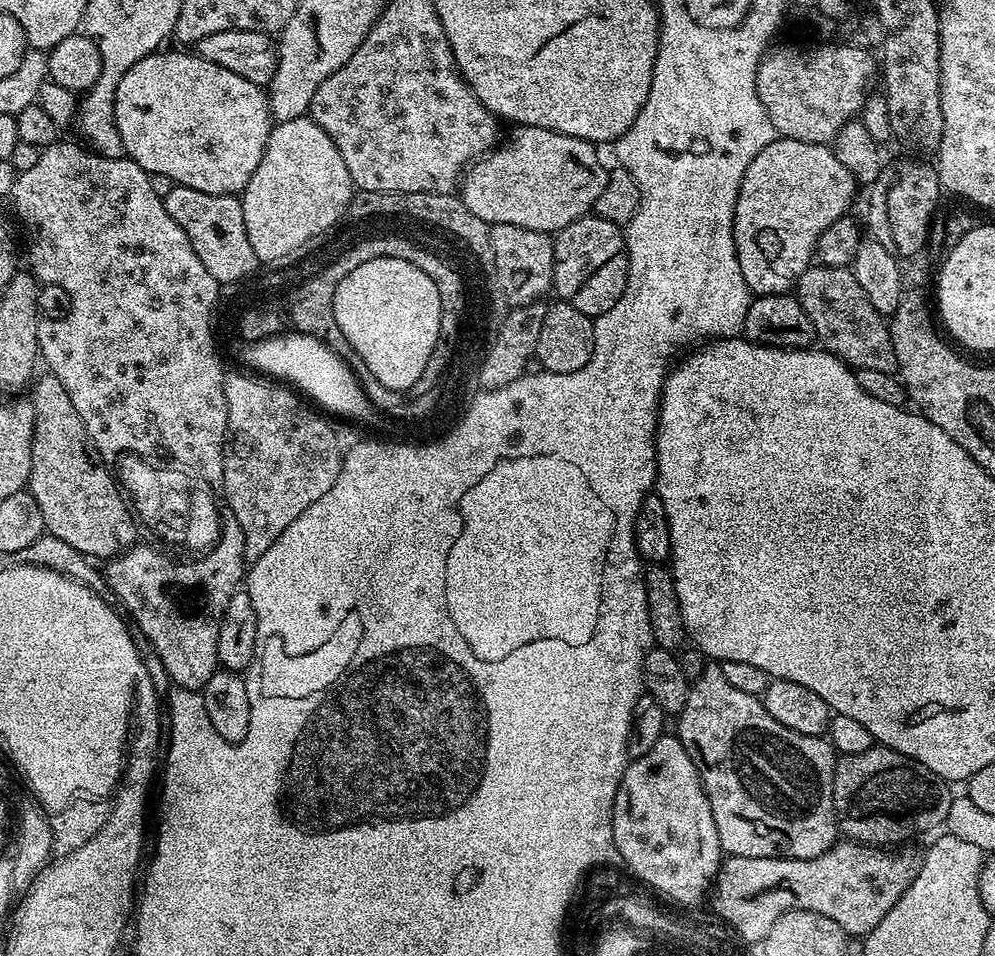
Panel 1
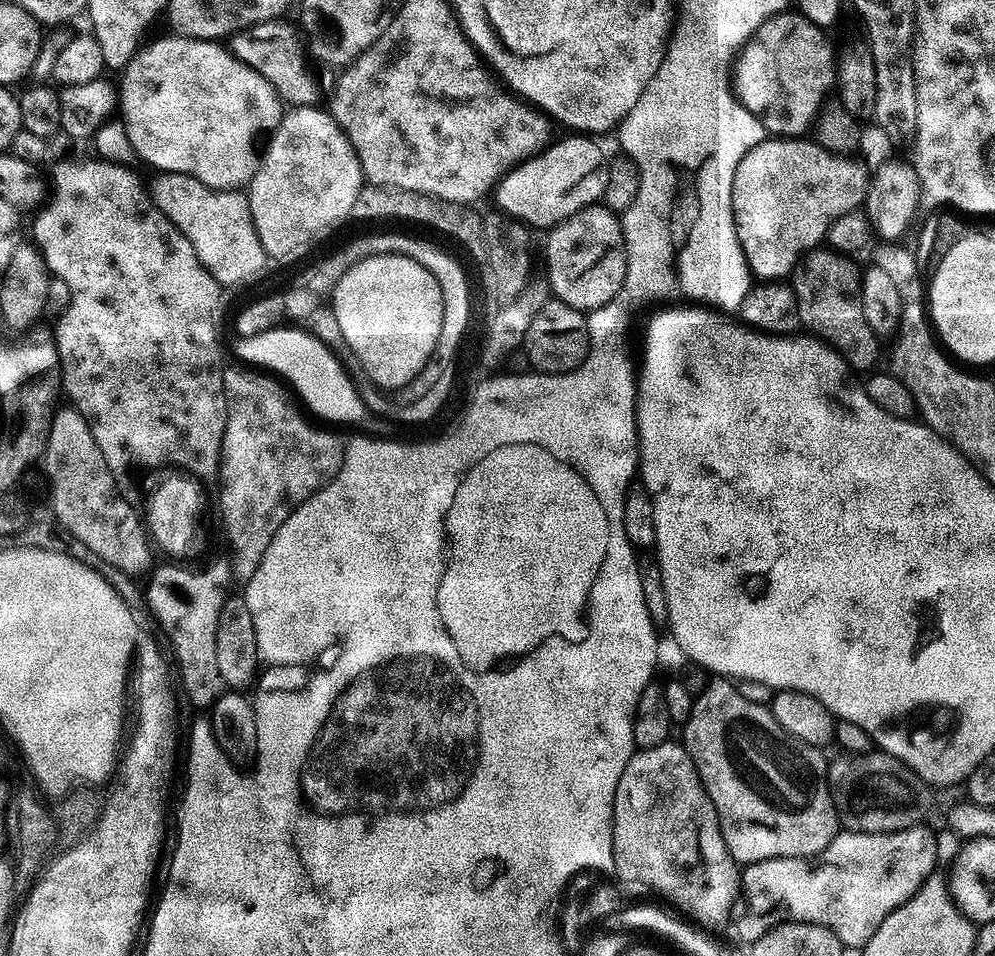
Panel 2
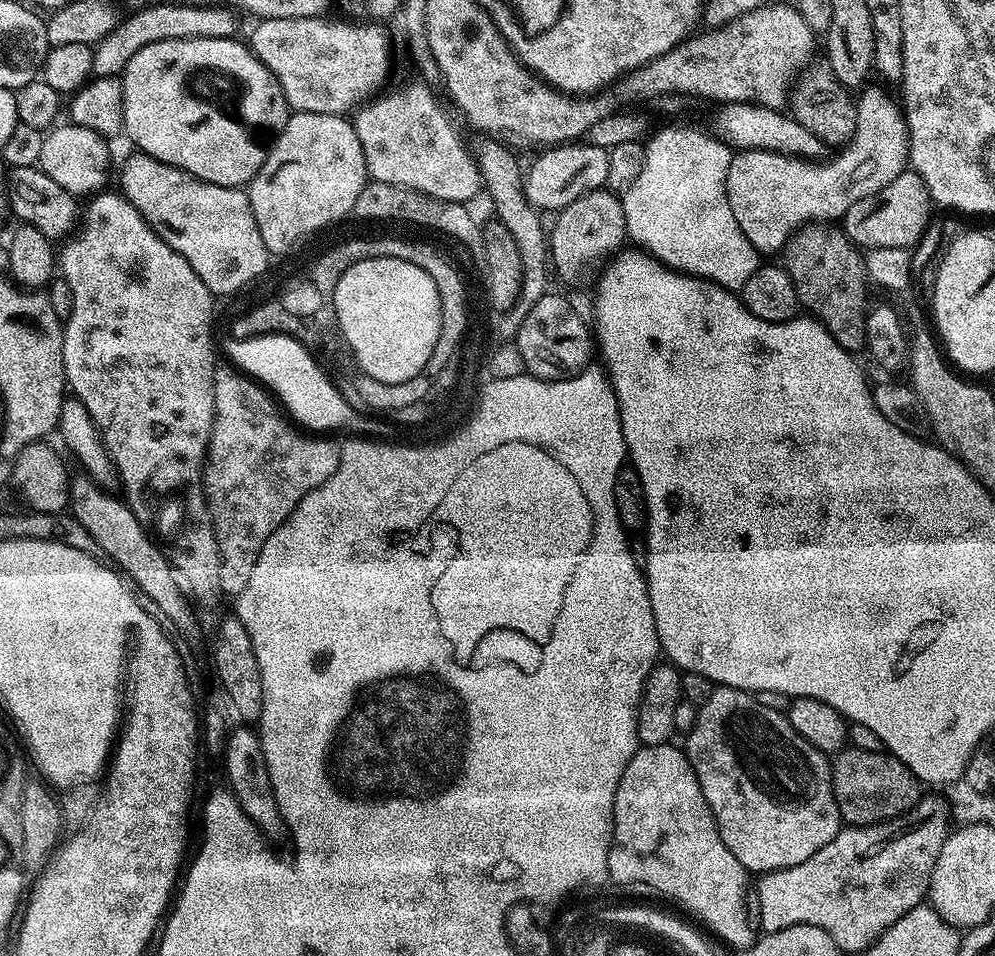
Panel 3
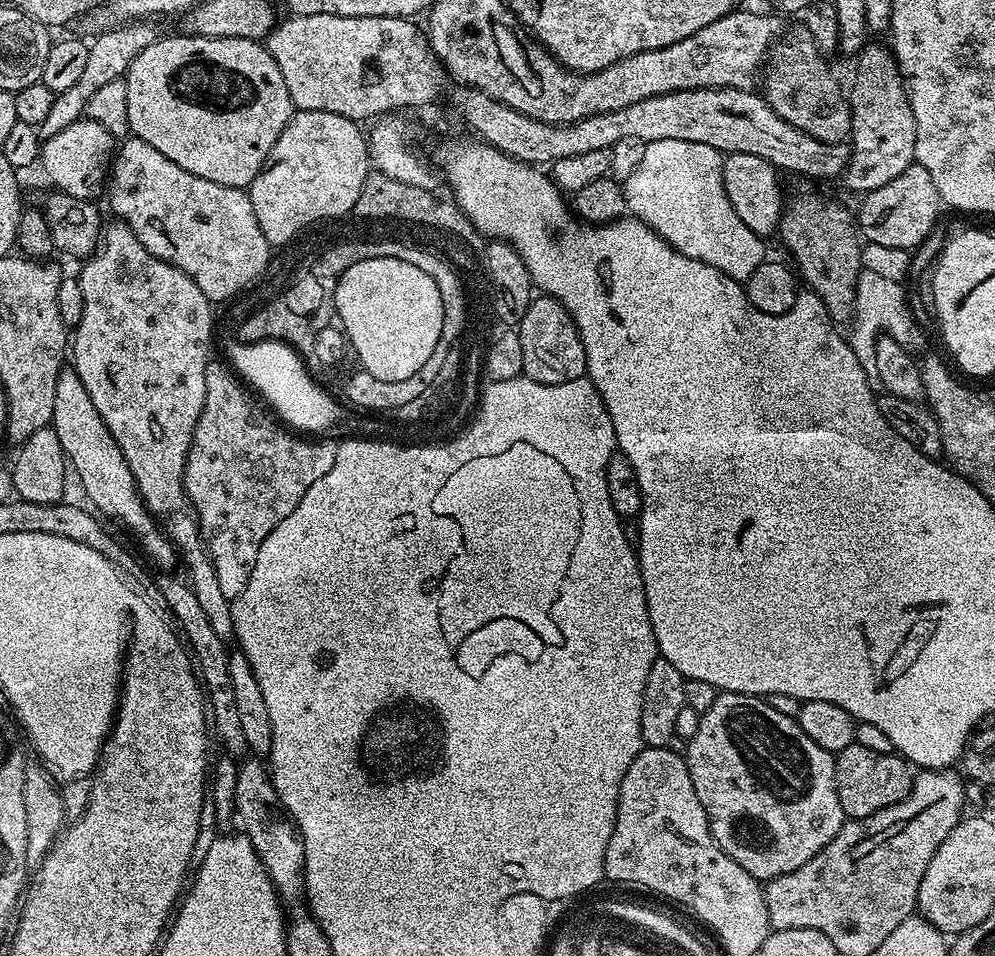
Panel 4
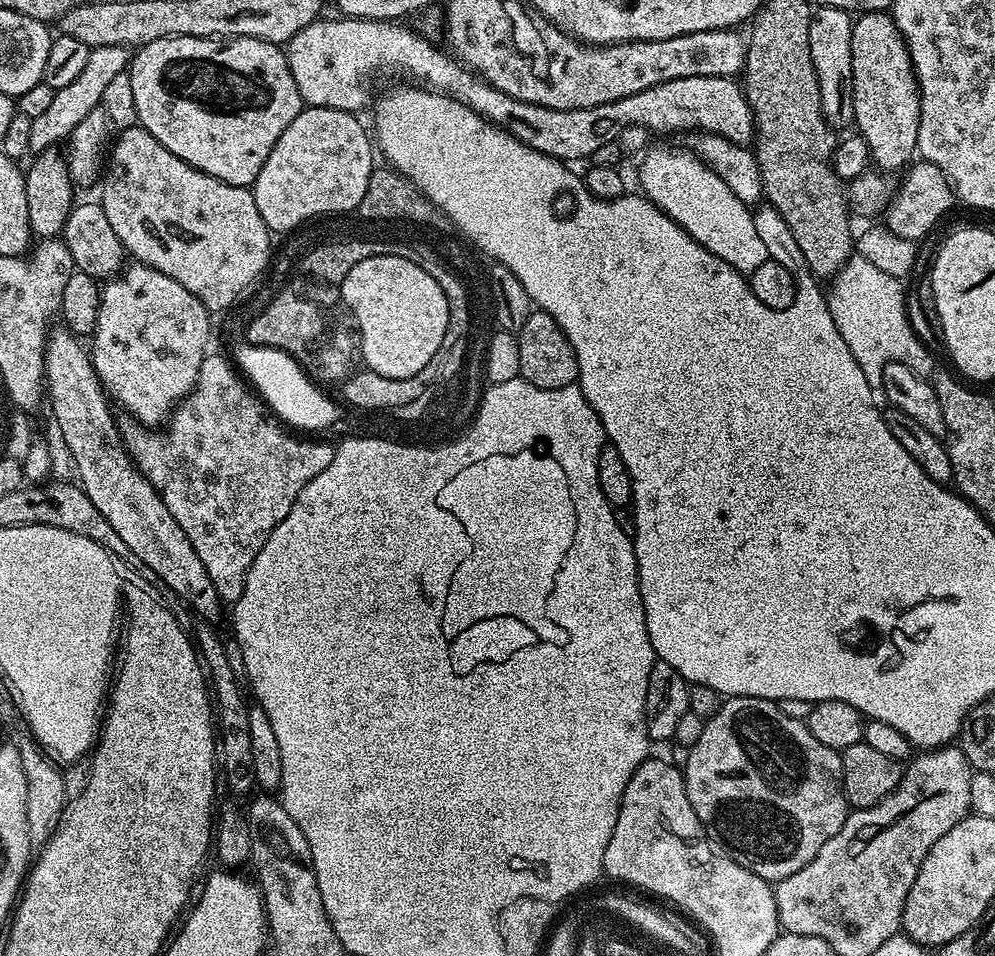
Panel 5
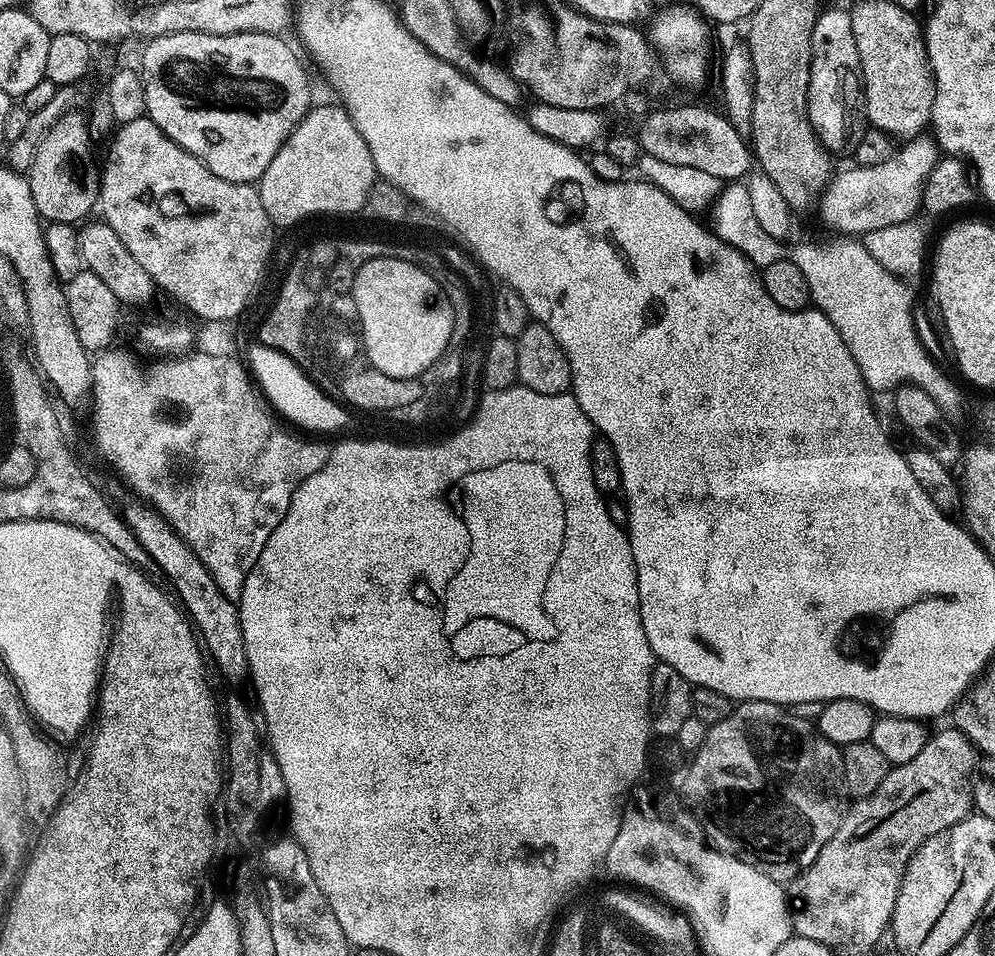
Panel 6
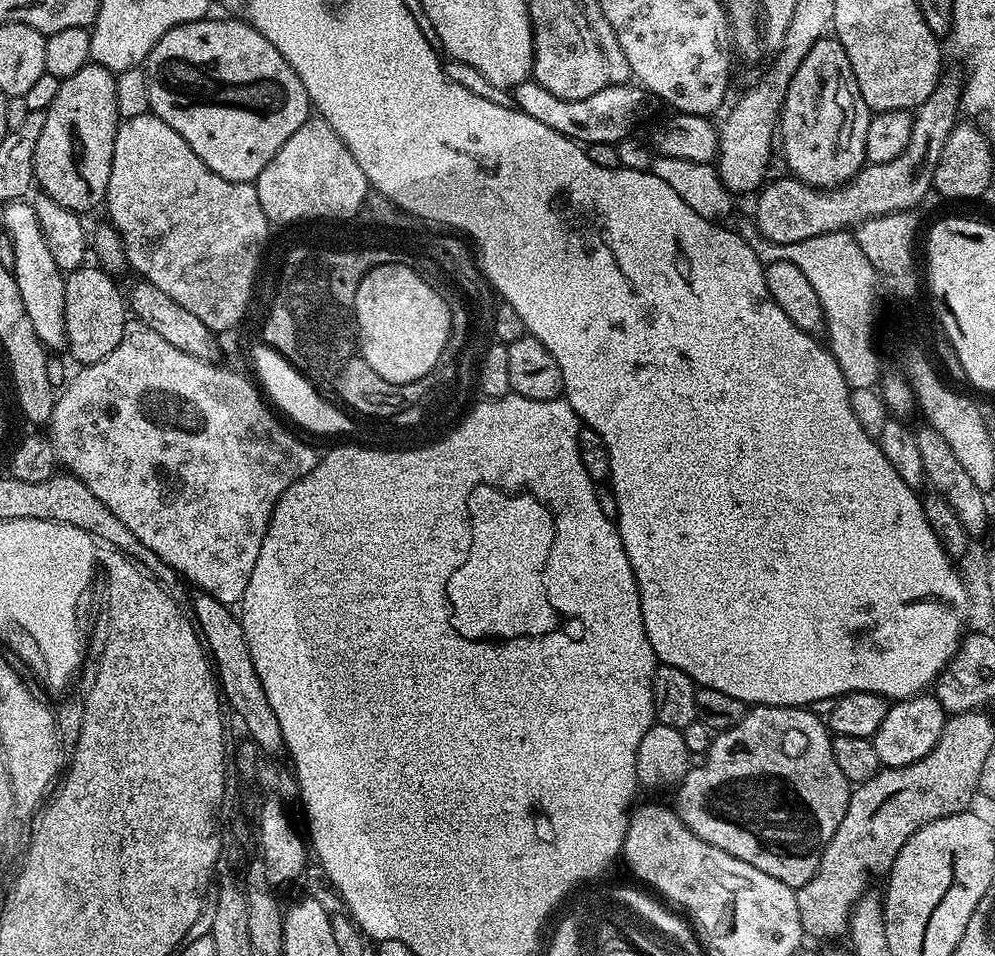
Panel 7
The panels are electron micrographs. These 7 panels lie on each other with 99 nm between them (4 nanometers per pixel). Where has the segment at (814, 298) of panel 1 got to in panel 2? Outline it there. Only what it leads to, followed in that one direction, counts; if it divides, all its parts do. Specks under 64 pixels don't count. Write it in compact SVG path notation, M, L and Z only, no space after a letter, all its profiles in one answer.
M817 246L804 253L797 261L796 267L790 273L790 283L798 302L798 318L801 325L811 335L836 349L849 368L859 370L859 368L868 368L875 362L876 355L880 352L881 341L870 330L870 322L866 322L866 314L862 314L862 294L860 293L862 272L861 269L856 269L856 264L852 260L855 259L851 255L837 252L828 246Z

